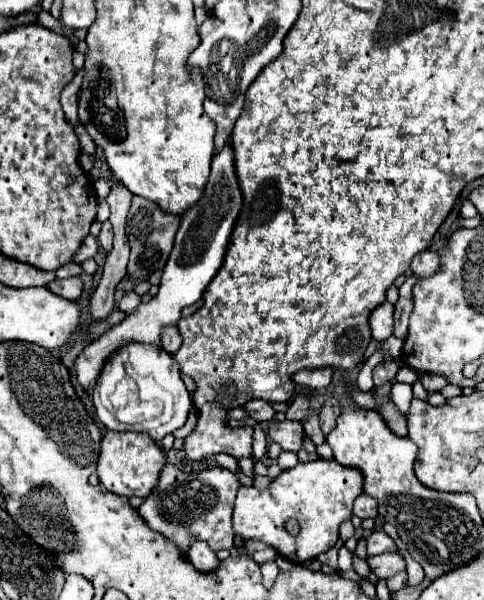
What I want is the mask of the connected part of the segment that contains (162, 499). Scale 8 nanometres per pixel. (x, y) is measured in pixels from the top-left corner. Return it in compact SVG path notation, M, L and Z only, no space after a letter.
M167 463L159 475L155 491L151 491L151 495L145 497L143 505L137 511L141 519L149 525L149 529L173 541L183 555L187 555L189 545L195 541L209 543L213 551L231 549L235 539L231 527L231 515L239 487L241 487L239 477L223 467L211 467L205 471L191 471L191 473L175 473L173 479L173 465Z

